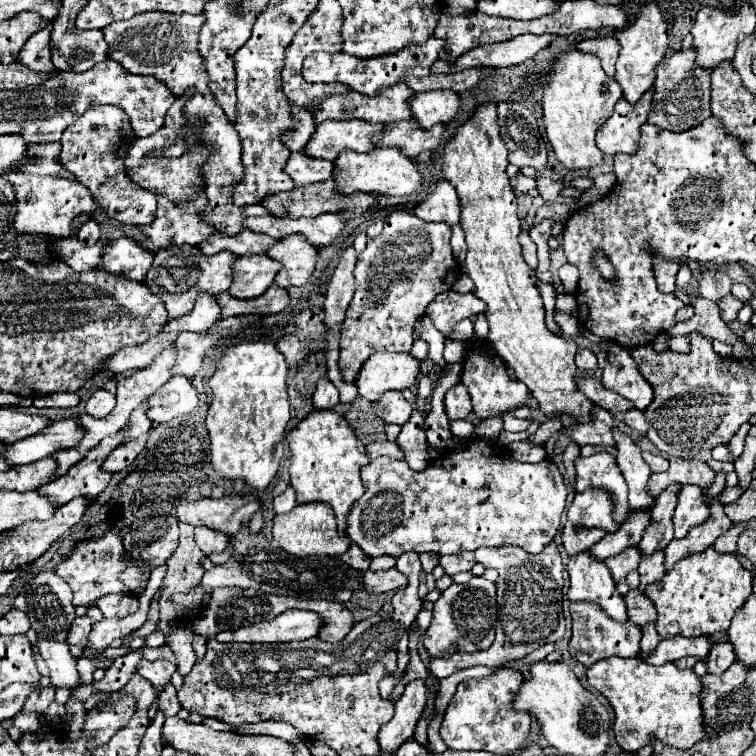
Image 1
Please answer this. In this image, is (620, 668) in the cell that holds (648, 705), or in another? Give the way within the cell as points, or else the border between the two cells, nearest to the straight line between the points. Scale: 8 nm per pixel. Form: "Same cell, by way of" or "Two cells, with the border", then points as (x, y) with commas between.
Same cell, by way of (636, 685)

